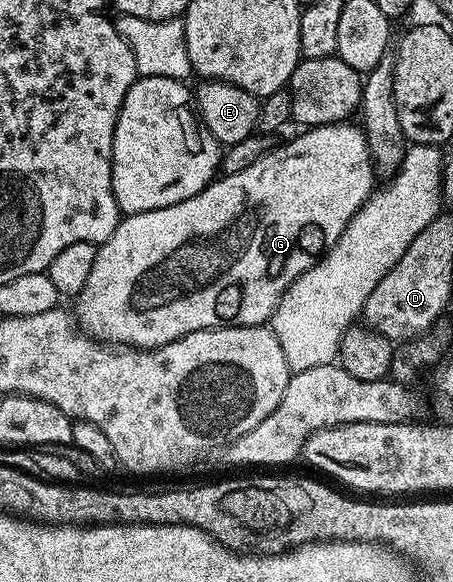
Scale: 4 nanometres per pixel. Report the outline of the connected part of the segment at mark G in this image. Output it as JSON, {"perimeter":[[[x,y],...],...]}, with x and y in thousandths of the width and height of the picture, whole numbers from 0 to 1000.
{"perimeter":[[[770,210],[726,211],[713,218],[689,218],[669,223],[669,232],[640,239],[634,246],[607,251],[565,277],[565,284],[547,284],[530,297],[492,299],[461,314],[448,328],[433,332],[433,338],[415,338],[389,352],[371,352],[362,359],[336,359],[318,366],[280,369],[263,381],[260,390],[230,414],[212,435],[212,450],[203,455],[203,471],[181,502],[168,510],[172,534],[168,546],[174,562],[227,593],[267,593],[272,596],[302,596],[307,600],[338,600],[360,596],[397,579],[426,569],[466,569],[472,562],[574,562],[603,543],[614,521],[627,503],[689,455],[698,455],[720,433],[751,414],[751,404],[777,380],[777,373],[808,349],[808,344],[830,326],[830,296],[826,277],[817,270],[817,247],[808,244],[808,229],[797,216],[773,218]]]}

